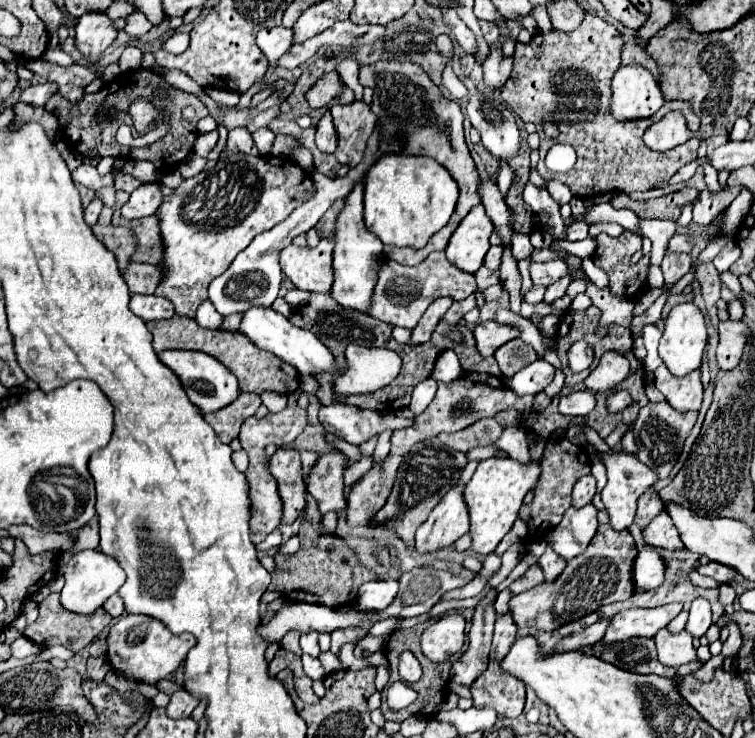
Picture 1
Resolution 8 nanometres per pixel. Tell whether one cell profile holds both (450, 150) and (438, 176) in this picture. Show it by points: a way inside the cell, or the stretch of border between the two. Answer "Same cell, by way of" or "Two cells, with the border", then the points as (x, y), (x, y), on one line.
Two cells, with the border (403, 152), (404, 154), (433, 158), (444, 166), (458, 183), (459, 198), (455, 212), (450, 218), (449, 226), (439, 231)

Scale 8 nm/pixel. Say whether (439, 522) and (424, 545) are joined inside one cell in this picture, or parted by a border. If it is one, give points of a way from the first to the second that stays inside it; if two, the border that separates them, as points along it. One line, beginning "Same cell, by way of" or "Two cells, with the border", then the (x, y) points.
Same cell, by way of (427, 546)

